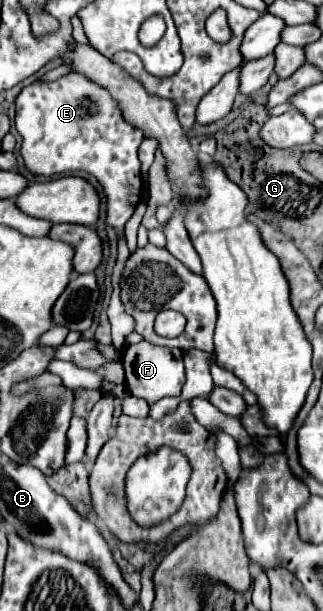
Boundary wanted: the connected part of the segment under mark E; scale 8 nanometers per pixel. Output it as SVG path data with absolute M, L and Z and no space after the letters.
M68 74L52 82L34 80L32 84L24 86L16 98L16 130L22 136L20 154L24 164L30 172L42 176L54 174L74 174L74 172L90 172L100 180L108 198L108 226L116 228L124 238L124 224L134 214L134 208L142 200L142 174L140 174L140 160L138 148L146 138L144 132L132 128L120 108L116 108L116 100L108 96L108 90L100 88L100 84L92 84L92 80L80 74Z

